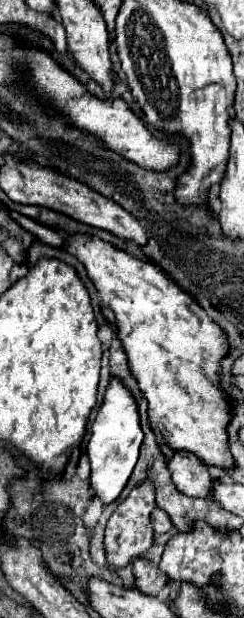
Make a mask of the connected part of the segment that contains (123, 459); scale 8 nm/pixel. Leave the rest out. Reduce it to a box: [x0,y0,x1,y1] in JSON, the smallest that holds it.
[86,380,142,506]

